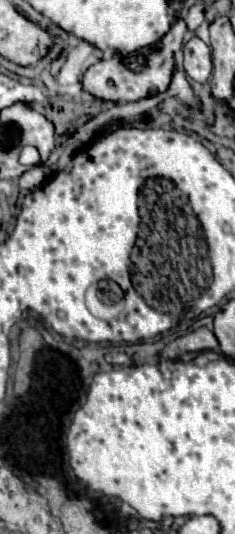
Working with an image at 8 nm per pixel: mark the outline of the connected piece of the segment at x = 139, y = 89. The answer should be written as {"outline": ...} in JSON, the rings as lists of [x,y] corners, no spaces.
{"outline":[[[177,20],[171,30],[167,32],[167,36],[161,40],[161,48],[159,50],[147,50],[145,56],[147,56],[147,64],[141,72],[133,72],[129,70],[123,62],[121,62],[121,56],[113,56],[111,60],[101,60],[93,66],[87,68],[85,76],[83,76],[83,86],[87,92],[91,92],[93,96],[101,98],[101,100],[123,100],[123,102],[133,102],[133,100],[141,100],[141,98],[147,98],[151,94],[157,94],[161,90],[167,90],[169,88],[169,82],[173,78],[173,72],[175,72],[175,54],[181,50],[183,46],[183,38],[187,34],[187,24],[185,20]]]}

